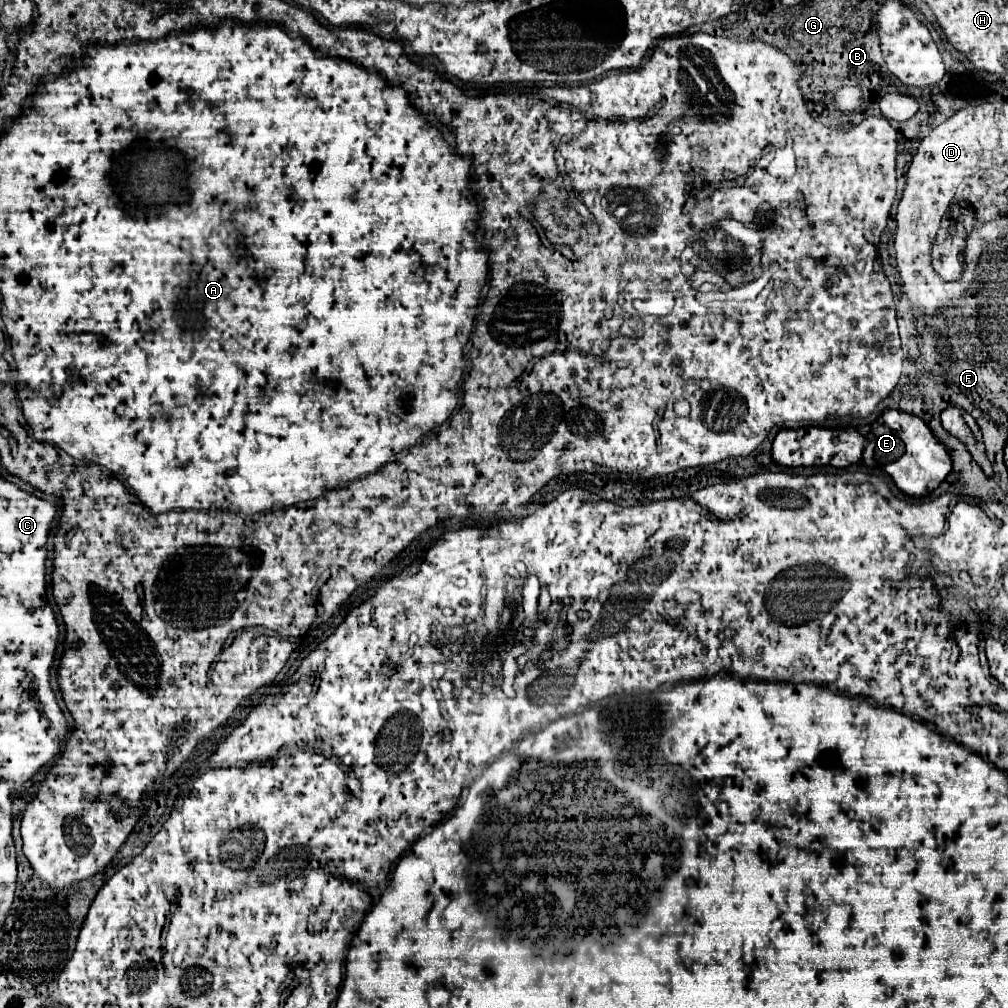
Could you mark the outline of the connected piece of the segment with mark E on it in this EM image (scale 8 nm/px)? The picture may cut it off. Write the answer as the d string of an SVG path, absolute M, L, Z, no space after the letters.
M885 410L877 422L873 422L867 428L857 428L851 432L837 432L831 428L797 428L797 430L781 430L775 440L773 440L773 460L781 466L789 466L789 468L797 468L797 466L827 466L833 464L835 468L847 468L847 466L879 466L883 468L893 482L897 484L899 490L903 490L909 496L927 496L929 492L933 492L943 480L945 476L951 472L953 462L951 462L951 454L947 450L947 446L943 446L931 432L931 428L915 414L907 414L901 410Z

